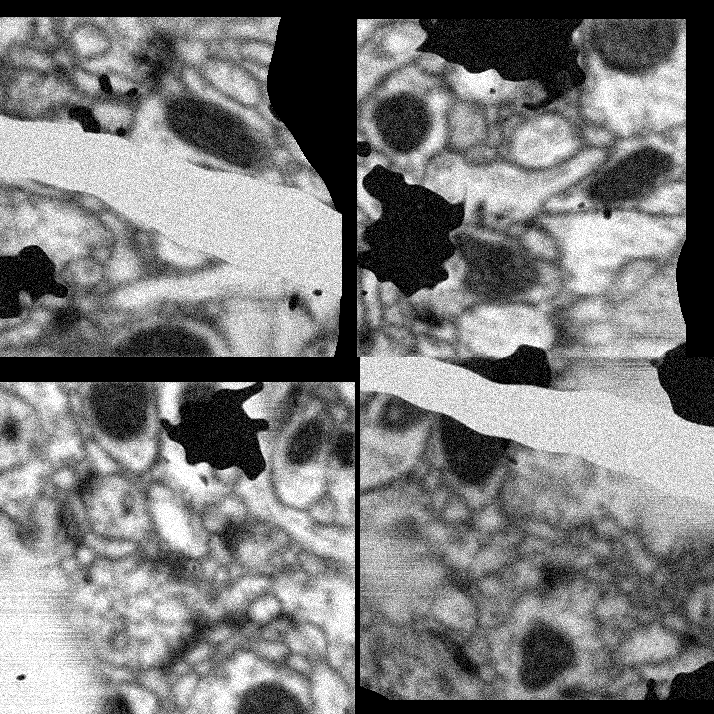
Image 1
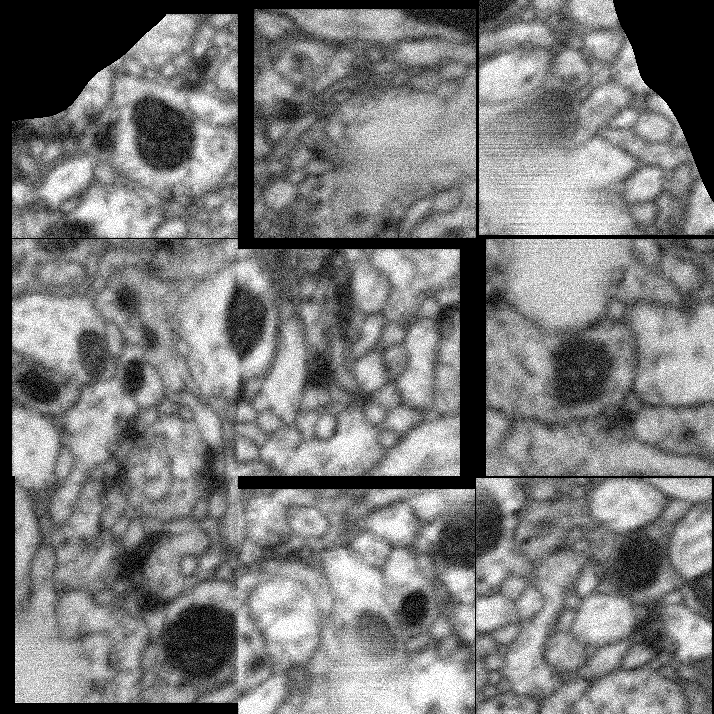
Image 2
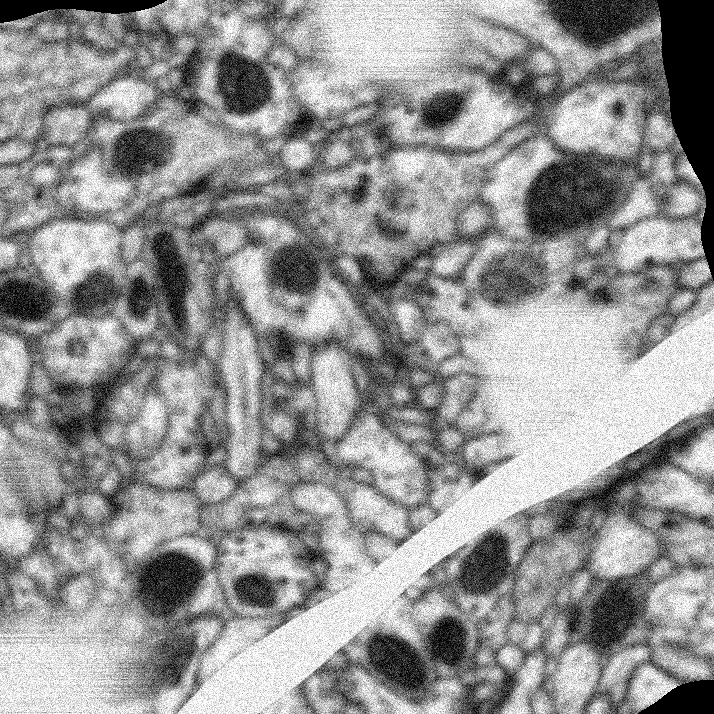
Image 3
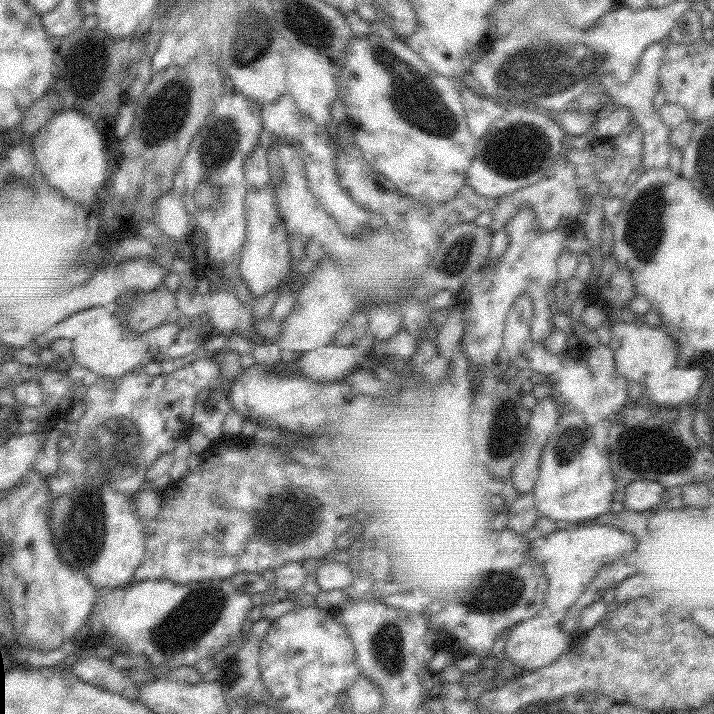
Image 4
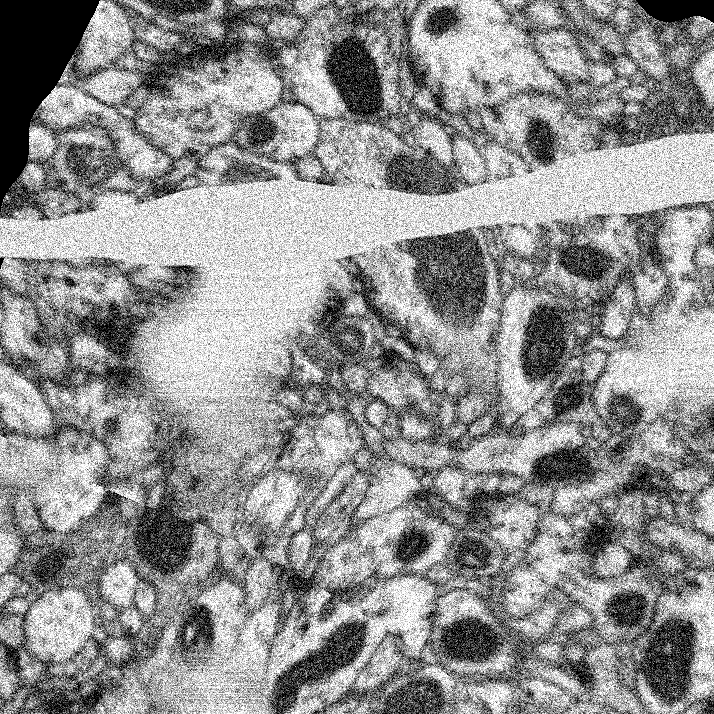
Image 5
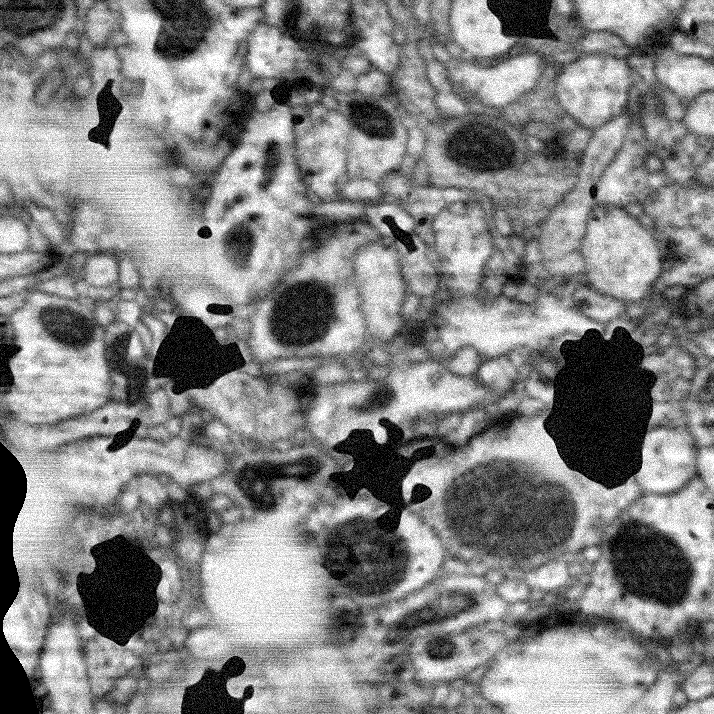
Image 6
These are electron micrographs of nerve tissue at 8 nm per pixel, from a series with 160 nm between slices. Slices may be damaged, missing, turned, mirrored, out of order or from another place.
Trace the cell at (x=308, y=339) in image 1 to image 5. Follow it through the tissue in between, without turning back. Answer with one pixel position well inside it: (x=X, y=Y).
(x=105, y=28)

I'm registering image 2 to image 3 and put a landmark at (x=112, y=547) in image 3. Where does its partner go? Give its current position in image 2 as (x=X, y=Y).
(x=131, y=602)

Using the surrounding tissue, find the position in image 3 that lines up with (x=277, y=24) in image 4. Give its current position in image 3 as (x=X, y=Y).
(x=433, y=665)

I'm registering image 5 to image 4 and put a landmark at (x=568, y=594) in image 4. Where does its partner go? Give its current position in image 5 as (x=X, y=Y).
(x=680, y=280)

